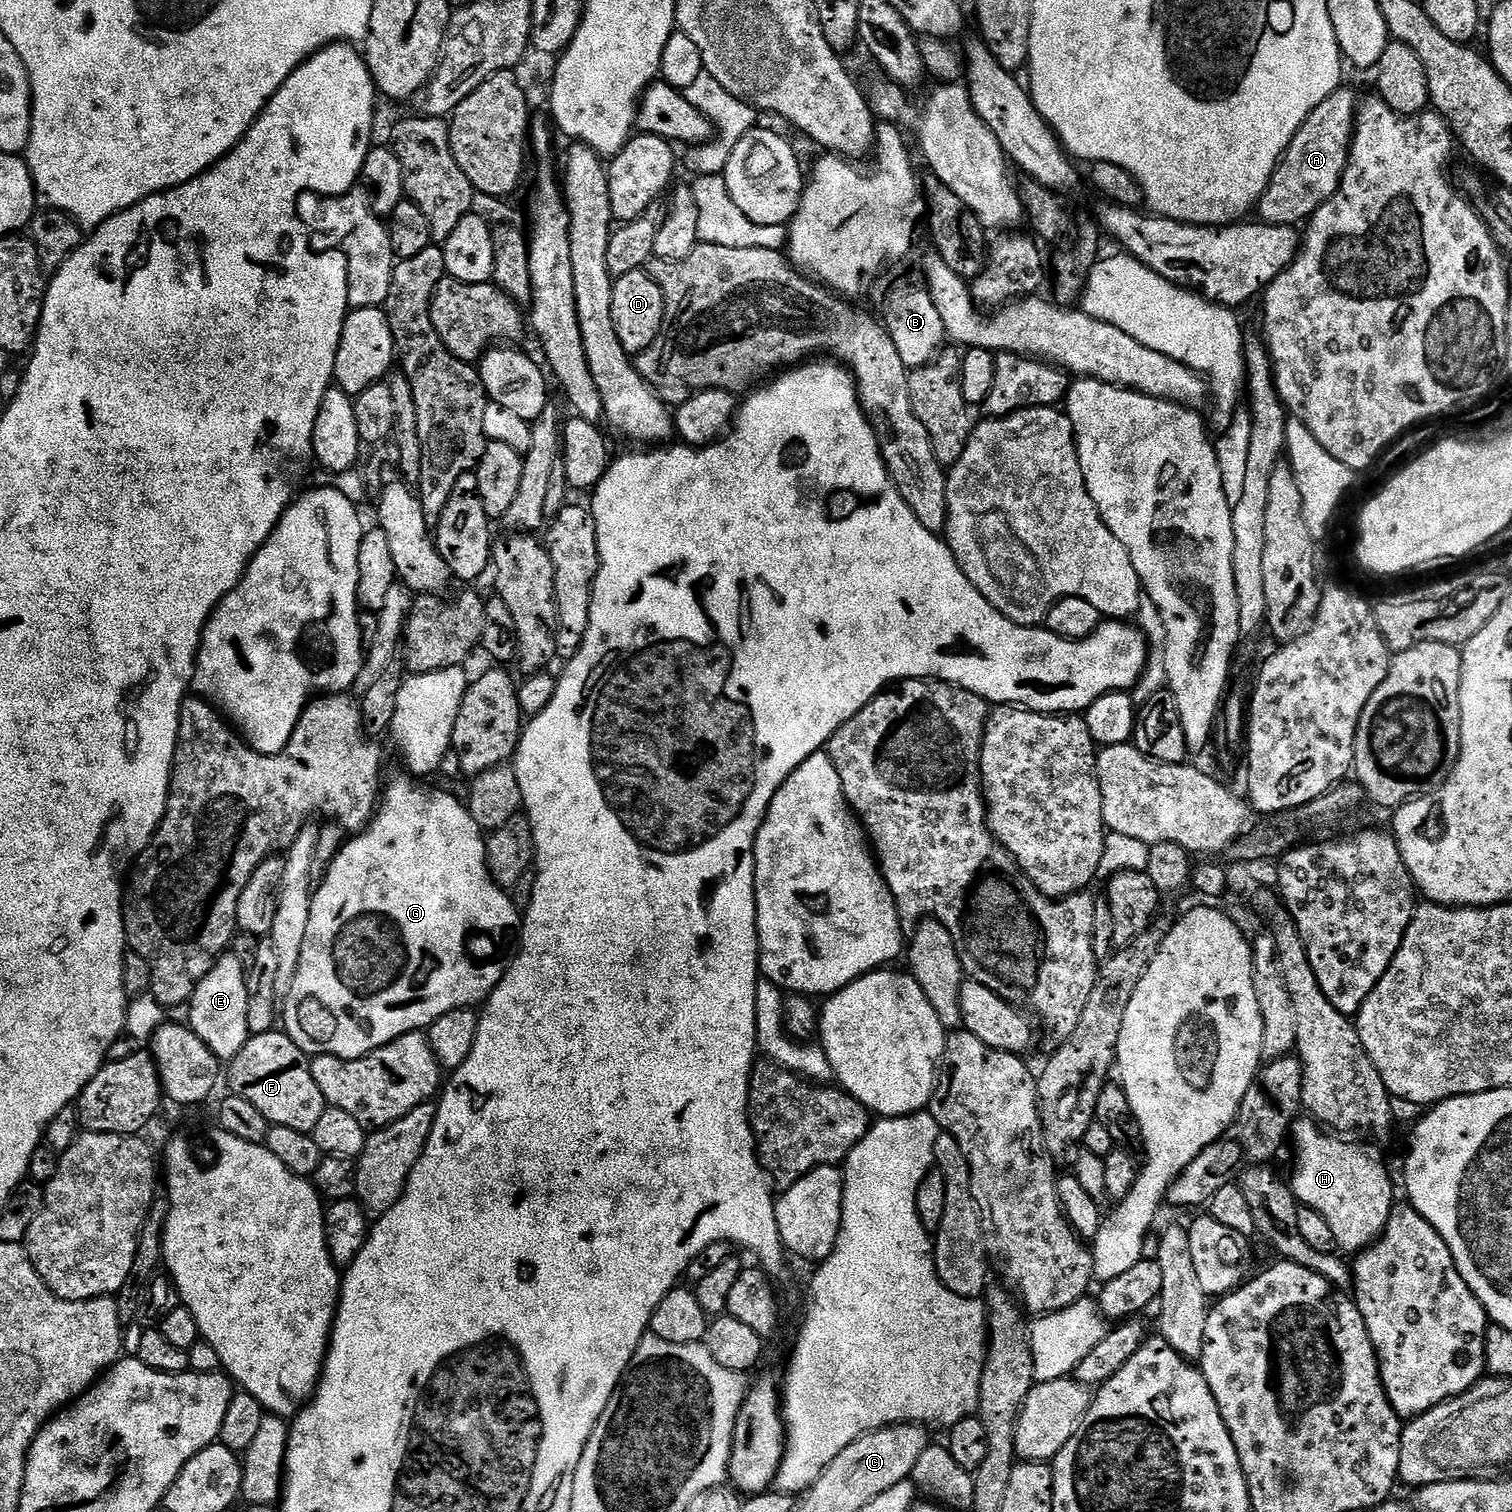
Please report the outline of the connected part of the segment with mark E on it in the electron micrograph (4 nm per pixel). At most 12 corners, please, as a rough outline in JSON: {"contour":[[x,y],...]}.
{"contour":[[225,954],[198,982],[190,1029],[221,1062],[246,1046],[248,974]]}

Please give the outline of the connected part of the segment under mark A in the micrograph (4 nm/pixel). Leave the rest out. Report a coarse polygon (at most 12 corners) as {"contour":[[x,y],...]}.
{"contour":[[1337,88],[1294,134],[1258,205],[1303,225],[1338,190],[1358,96]]}

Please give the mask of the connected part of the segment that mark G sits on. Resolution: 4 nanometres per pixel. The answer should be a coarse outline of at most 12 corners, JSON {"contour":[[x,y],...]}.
{"contour":[[387,781],[282,1028],[353,1060],[476,1008],[522,916],[463,799]]}

